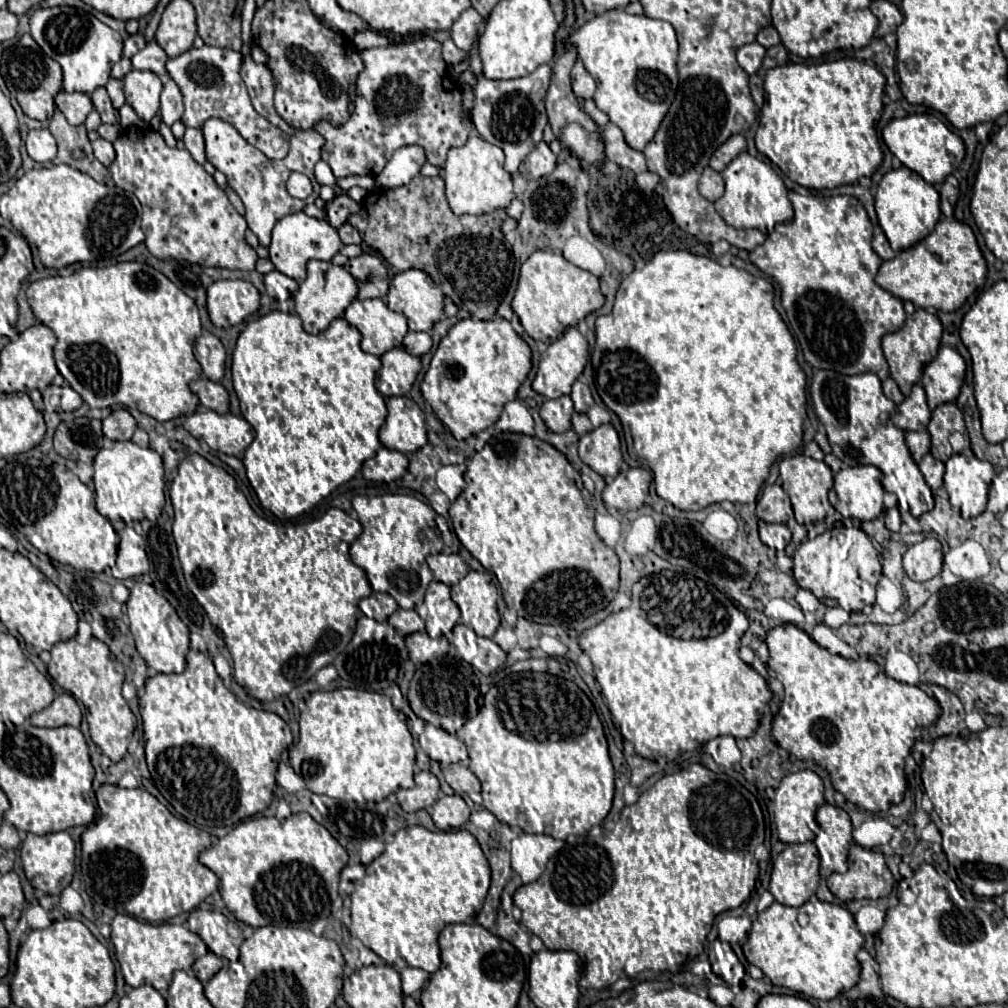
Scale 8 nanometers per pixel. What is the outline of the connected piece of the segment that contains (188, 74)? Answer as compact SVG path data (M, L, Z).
M203 45L201 49L189 49L183 55L169 59L167 61L167 73L169 77L179 85L183 93L183 103L185 103L185 113L181 121L185 127L195 127L199 129L207 119L219 117L223 121L229 121L235 125L235 129L257 149L261 149L269 159L283 159L289 151L289 141L287 135L267 123L261 115L251 105L251 99L247 95L247 87L239 77L239 67L241 67L243 55L239 51L231 51L227 47L211 47Z

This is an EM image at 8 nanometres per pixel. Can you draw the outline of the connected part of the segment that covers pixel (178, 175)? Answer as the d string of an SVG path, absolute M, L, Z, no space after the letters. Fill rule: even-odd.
M123 131L117 141L113 141L113 149L117 153L115 161L109 165L111 179L117 187L133 193L141 207L141 229L145 233L145 245L151 255L157 259L169 261L169 259L183 259L189 263L199 263L201 267L223 267L223 269L241 269L241 271L253 271L257 263L257 253L253 247L245 241L247 223L245 217L241 217L235 207L229 203L227 195L215 185L213 177L191 157L189 151L185 151L184 143L179 139L176 147L169 147L159 131Z

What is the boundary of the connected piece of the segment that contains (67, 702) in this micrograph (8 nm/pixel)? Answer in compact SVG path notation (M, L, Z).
M63 693L63 695L57 695L49 707L31 715L31 723L35 727L61 727L61 725L79 727L81 709L73 699L73 695Z

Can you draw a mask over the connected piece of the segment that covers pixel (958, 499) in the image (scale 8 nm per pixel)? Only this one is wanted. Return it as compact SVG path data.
M973 453L951 455L945 463L945 489L951 505L965 519L977 517L987 507L987 493L995 471L989 461L977 459Z

